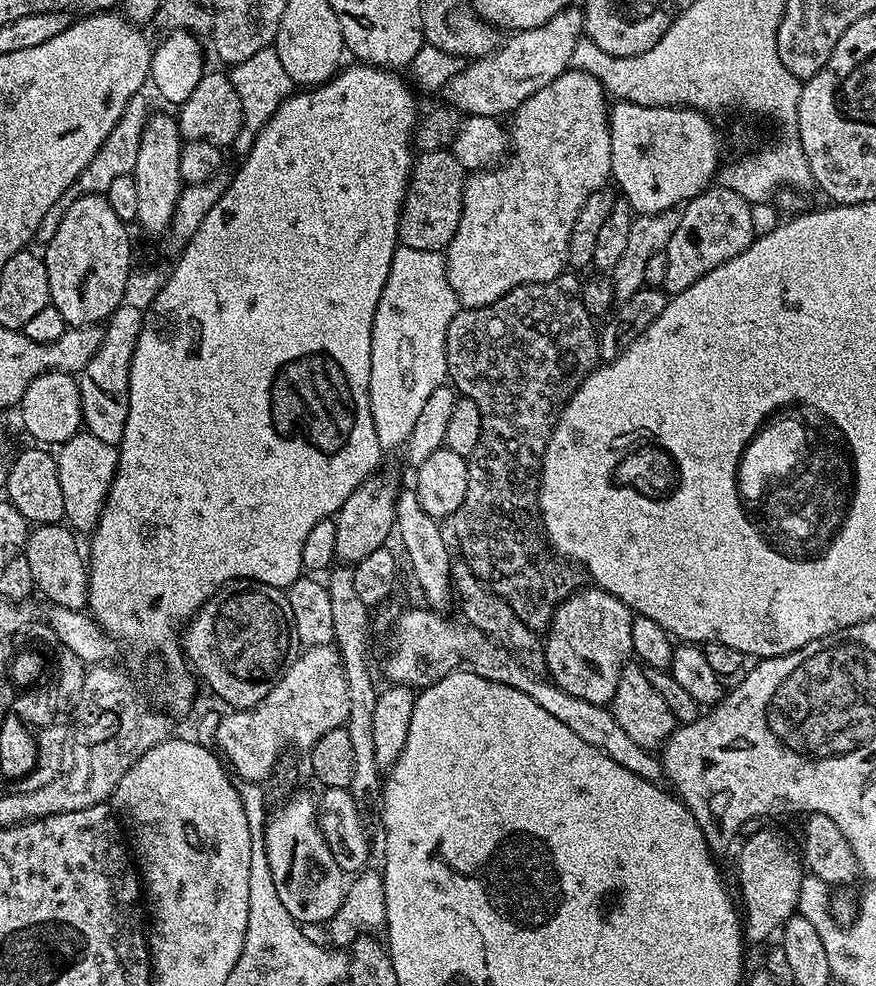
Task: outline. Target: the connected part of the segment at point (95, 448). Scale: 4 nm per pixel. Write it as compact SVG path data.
M86 430L77 432L74 438L59 445L55 453L58 466L58 483L62 485L62 506L67 527L77 533L91 533L100 521L112 479L116 476L116 467L120 457L117 445L107 444L94 438Z

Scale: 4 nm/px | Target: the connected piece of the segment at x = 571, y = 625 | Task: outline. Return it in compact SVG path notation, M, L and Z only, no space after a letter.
M595 586L587 587L581 587L567 596L552 615L552 621L546 629L546 639L543 641L544 667L552 683L559 684L562 690L566 690L566 694L574 694L574 698L586 698L586 702L608 706L614 698L614 690L618 690L618 678L624 665L629 663L633 655L630 626L634 613L614 594Z

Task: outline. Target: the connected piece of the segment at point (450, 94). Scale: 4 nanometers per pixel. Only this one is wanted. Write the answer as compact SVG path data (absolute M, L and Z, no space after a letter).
M579 7L564 8L554 18L550 18L542 26L533 28L521 28L513 31L508 41L506 39L486 56L480 59L473 59L464 70L451 80L442 89L442 96L445 96L447 103L451 107L457 108L461 114L469 116L493 116L495 118L507 117L515 112L518 105L526 102L542 86L550 86L554 78L558 78L564 72L569 71L574 54L574 46L584 36L584 14Z

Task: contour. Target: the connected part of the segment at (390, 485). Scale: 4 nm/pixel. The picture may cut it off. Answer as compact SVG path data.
M373 474L364 480L346 498L346 502L341 506L340 511L336 513L336 529L338 530L338 546L336 547L336 559L343 562L345 560L348 566L354 566L362 558L374 554L374 550L385 547L389 543L388 535L393 535L397 527L396 522L396 497L398 487L396 480L392 476L380 476Z

